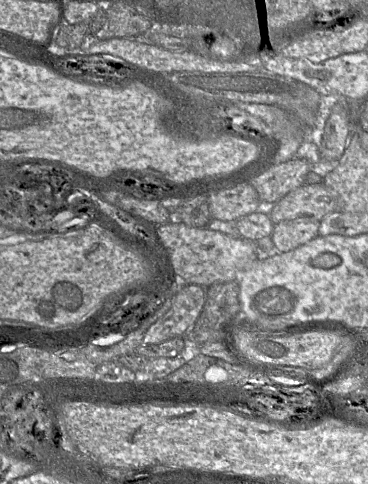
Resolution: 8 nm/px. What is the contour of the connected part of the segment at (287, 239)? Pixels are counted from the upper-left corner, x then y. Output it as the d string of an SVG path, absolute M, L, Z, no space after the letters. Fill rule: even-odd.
M282 221L275 224L271 240L275 251L291 251L318 236L319 222Z

